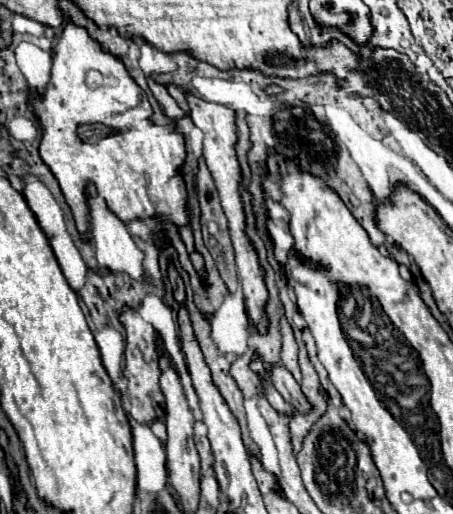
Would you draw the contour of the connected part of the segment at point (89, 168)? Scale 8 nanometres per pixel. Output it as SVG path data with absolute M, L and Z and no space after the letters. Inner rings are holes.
M66 24L58 44L56 44L56 56L52 62L52 78L48 82L48 88L42 96L36 96L32 100L32 108L44 128L42 134L42 142L40 142L40 156L42 160L50 166L50 170L54 172L54 176L60 182L60 188L64 192L64 198L74 214L76 220L76 228L80 230L80 234L88 232L88 206L86 206L86 184L94 182L98 188L98 194L106 200L108 208L122 220L122 222L130 222L136 218L152 218L154 214L166 216L168 220L172 220L178 228L180 228L180 236L190 252L192 264L198 272L204 270L204 260L198 252L194 252L194 240L192 240L192 230L190 230L190 220L188 220L188 212L186 212L186 190L182 184L182 178L178 174L184 158L186 158L186 148L184 148L184 136L174 132L174 126L154 126L148 118L152 114L152 108L144 104L146 94L142 92L142 88L128 76L128 70L124 68L124 64L120 64L120 60L116 60L114 56L108 56L108 52L100 52L100 46L96 44L96 40L92 40L88 36L88 32L84 28L78 28L74 24ZM90 70L96 70L104 76L102 86L90 88L86 84L86 74ZM80 124L108 124L114 134L110 138L116 138L112 142L102 140L98 144L90 144L90 142L82 142L76 136L76 128Z

